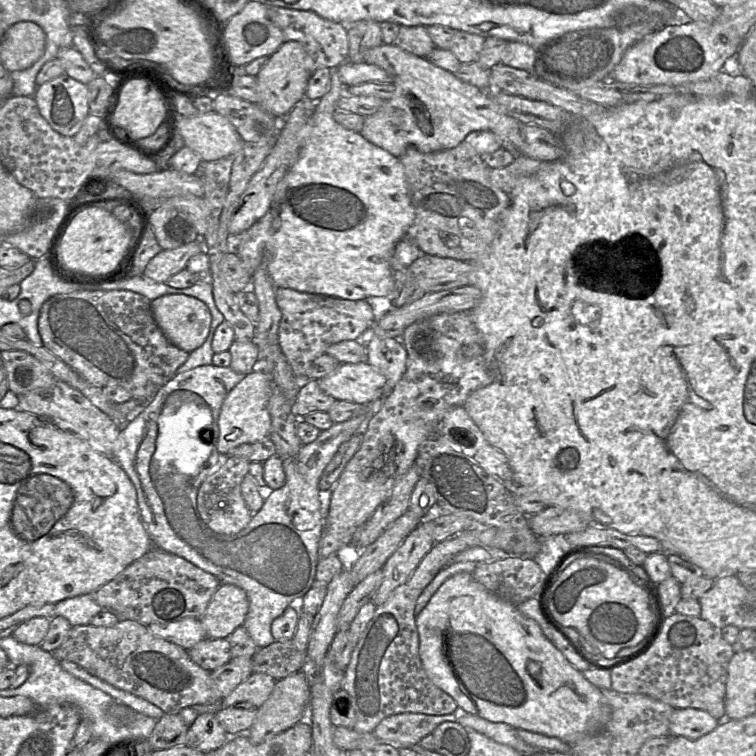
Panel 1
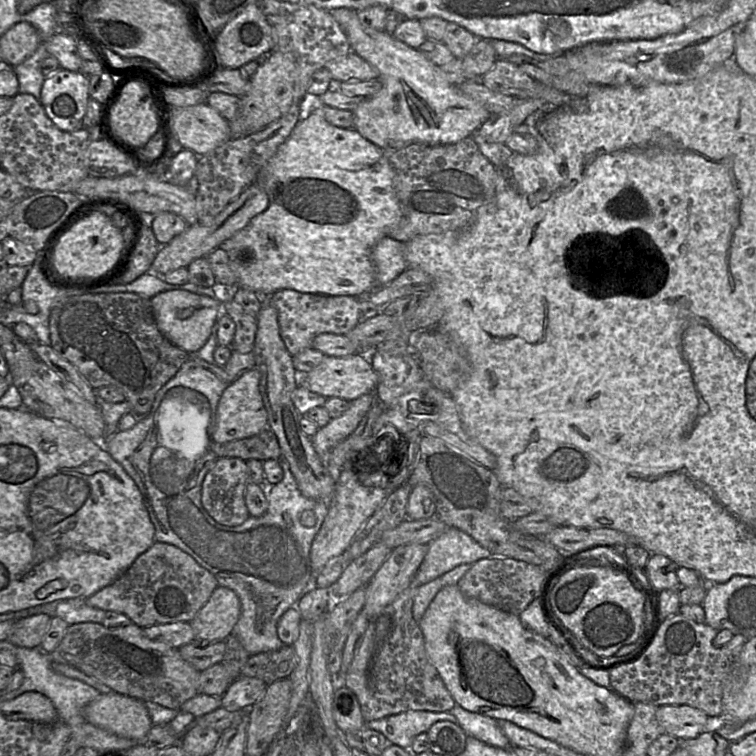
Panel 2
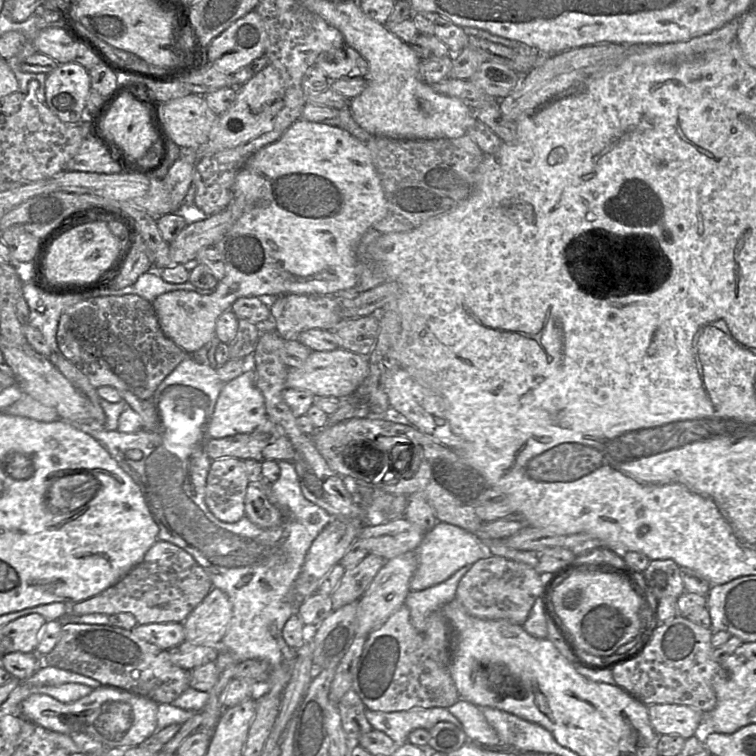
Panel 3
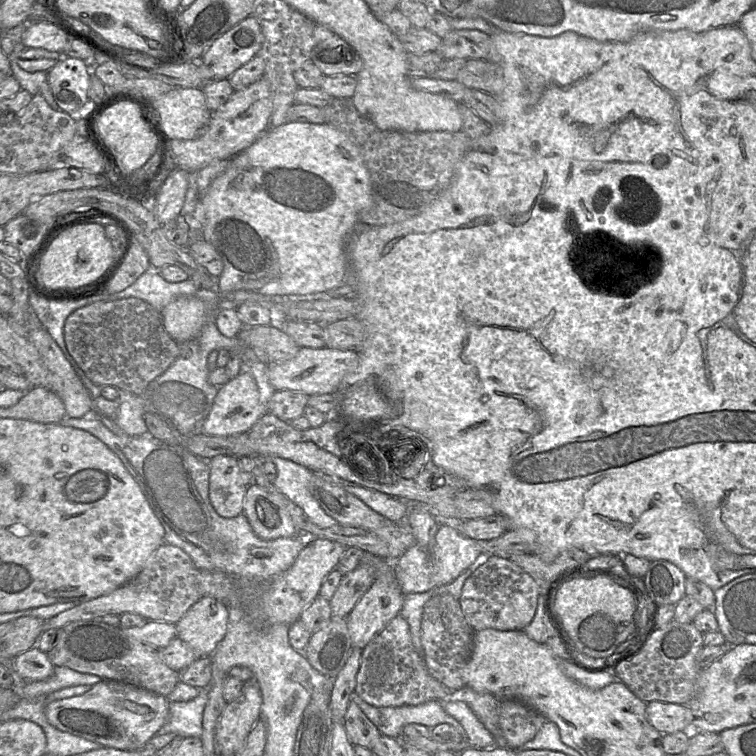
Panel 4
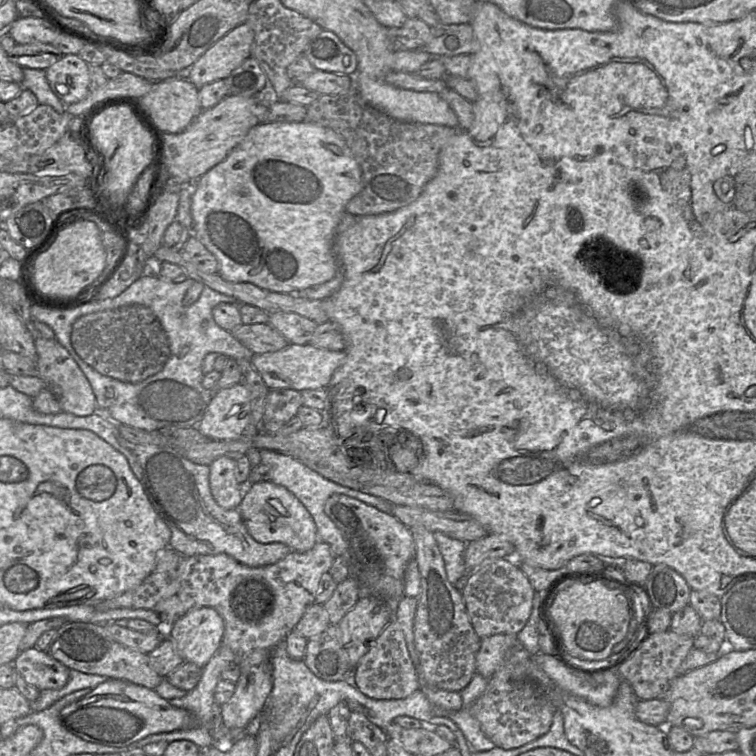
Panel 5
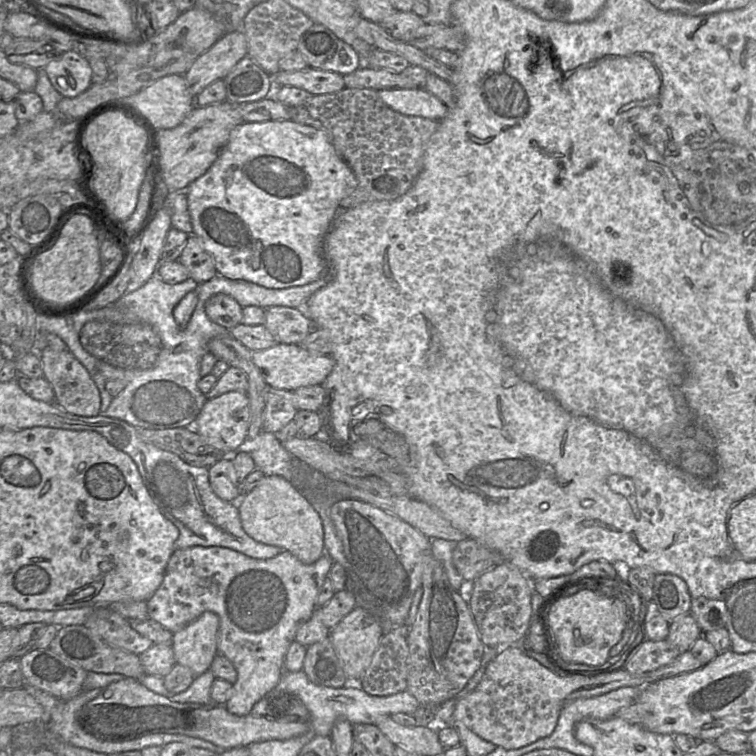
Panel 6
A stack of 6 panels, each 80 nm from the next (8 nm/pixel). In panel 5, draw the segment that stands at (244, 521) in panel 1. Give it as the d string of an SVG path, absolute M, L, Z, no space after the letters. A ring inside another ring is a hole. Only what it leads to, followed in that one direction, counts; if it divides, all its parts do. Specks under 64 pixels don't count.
M221 456L209 465L209 484L213 498L217 504L226 509L238 509L247 486L242 486L236 478L236 460Z

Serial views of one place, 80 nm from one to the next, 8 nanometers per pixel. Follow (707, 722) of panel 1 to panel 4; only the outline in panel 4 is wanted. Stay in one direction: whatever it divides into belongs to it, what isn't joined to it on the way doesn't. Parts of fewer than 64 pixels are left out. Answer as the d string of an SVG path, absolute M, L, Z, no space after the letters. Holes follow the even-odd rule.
M651 701L646 705L646 718L662 734L684 731L693 721L687 704Z

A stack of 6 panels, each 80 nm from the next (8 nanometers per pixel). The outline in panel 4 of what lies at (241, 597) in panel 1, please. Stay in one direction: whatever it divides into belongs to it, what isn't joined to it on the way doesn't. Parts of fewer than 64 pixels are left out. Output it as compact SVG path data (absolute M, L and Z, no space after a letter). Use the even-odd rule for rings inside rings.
M202 597L175 624L176 637L188 644L199 657L209 657L224 638L228 616L225 603Z

